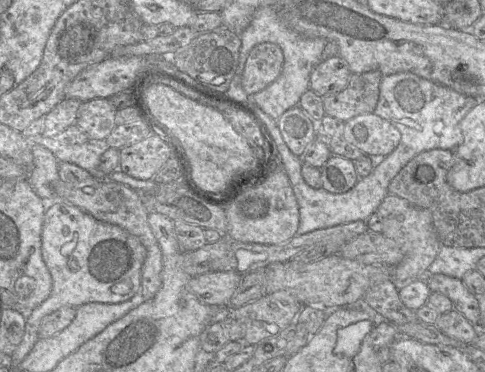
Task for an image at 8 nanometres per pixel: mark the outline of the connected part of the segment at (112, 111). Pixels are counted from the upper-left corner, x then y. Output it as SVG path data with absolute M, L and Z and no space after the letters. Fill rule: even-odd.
M109 99L85 101L79 108L76 124L87 133L91 141L104 142L116 127L116 112L117 109Z

